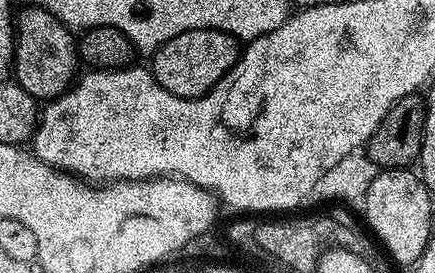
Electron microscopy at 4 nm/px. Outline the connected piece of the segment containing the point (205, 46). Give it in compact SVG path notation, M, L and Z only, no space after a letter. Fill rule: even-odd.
M190 30L173 36L149 58L151 75L173 96L200 98L215 87L235 67L241 53L240 43L224 30Z

